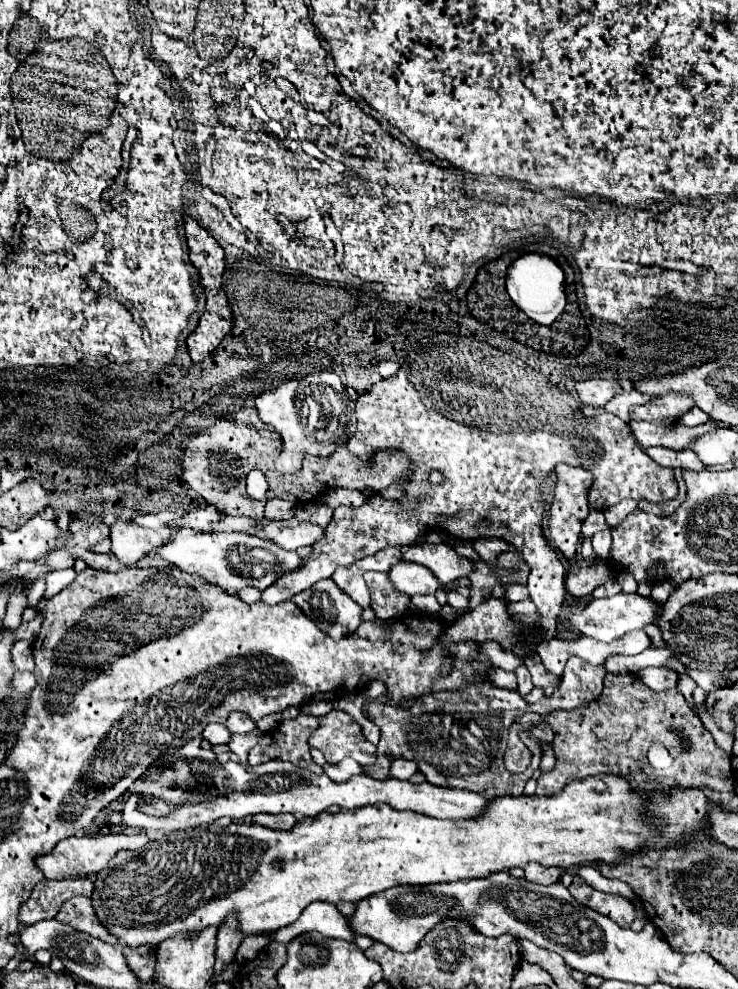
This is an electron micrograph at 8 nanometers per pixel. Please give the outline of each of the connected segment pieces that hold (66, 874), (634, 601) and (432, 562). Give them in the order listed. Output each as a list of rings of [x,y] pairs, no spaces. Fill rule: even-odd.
[[[146,833],[135,834],[94,834],[94,836],[72,836],[66,840],[60,840],[56,848],[38,858],[38,866],[50,880],[70,880],[70,878],[86,878],[92,876],[108,866],[108,860],[114,858],[120,850],[136,850],[142,848],[151,840]]]
[[[616,594],[616,596],[610,596],[610,598],[598,598],[594,602],[590,602],[584,610],[576,610],[568,620],[568,628],[578,632],[578,634],[584,634],[584,636],[590,636],[590,638],[596,638],[600,642],[612,642],[616,638],[620,638],[622,634],[626,634],[628,630],[632,628],[644,628],[648,624],[654,624],[658,614],[660,614],[660,606],[656,606],[652,602],[652,598],[642,598],[640,594]]]
[[[414,544],[402,550],[404,562],[426,566],[442,584],[468,576],[472,562],[458,556],[448,544]]]

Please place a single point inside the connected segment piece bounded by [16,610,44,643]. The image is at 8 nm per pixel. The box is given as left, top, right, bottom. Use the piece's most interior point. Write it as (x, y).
(29, 632)

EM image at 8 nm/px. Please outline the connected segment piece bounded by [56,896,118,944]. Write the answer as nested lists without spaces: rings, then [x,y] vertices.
[[[74,896],[70,900],[66,900],[56,916],[58,922],[68,924],[80,932],[86,932],[94,938],[100,938],[102,942],[110,942],[110,944],[118,944],[118,938],[110,936],[108,930],[102,926],[102,922],[98,922],[98,916],[94,914],[92,902],[86,896]]]

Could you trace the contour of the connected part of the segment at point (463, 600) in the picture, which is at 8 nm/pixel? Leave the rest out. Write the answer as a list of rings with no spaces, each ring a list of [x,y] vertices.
[[[456,588],[454,592],[448,594],[448,604],[454,610],[468,610],[468,600],[470,600],[470,590],[468,588]]]

